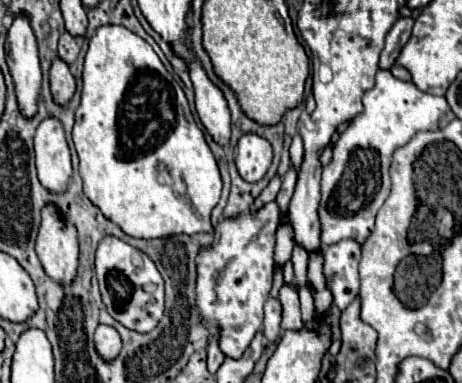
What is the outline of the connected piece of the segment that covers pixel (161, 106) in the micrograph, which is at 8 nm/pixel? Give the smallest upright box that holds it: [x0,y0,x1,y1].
[72,25,222,239]

